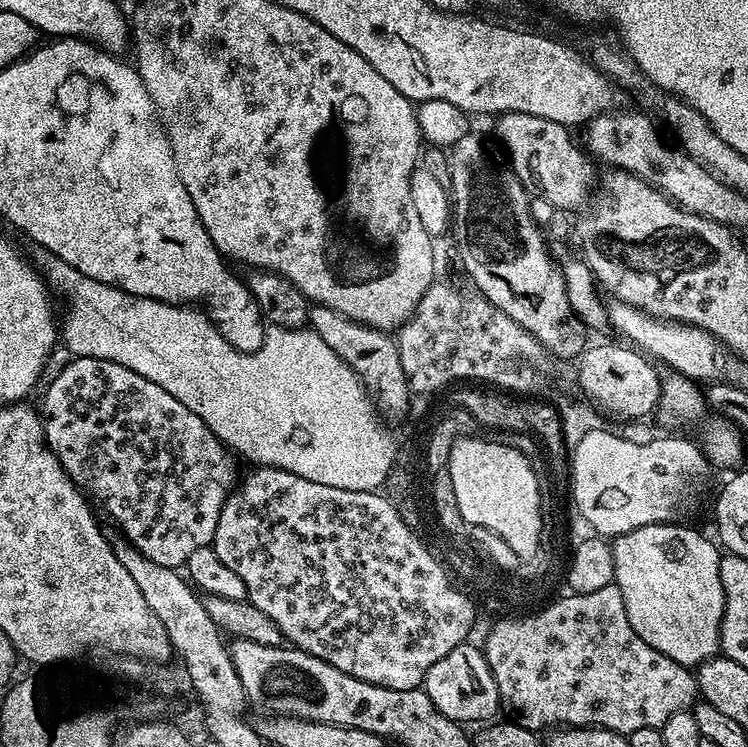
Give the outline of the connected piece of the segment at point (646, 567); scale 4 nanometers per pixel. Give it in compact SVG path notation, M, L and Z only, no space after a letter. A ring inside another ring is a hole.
M684 522L646 525L615 537L611 541L614 583L618 590L622 590L626 618L630 618L630 626L634 626L634 634L638 634L642 642L654 646L654 650L666 654L666 658L674 658L674 662L698 666L720 652L720 627L724 613L724 591L720 577L722 552L698 529L687 528L686 525Z

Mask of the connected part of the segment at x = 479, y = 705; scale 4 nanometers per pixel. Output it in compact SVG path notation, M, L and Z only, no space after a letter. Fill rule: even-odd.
M472 642L458 645L446 658L438 658L430 670L426 670L426 678L422 685L424 693L446 714L446 718L456 721L461 726L469 726L475 720L492 722L497 719L496 712L501 711L498 682L494 682L494 674L486 662L483 651Z

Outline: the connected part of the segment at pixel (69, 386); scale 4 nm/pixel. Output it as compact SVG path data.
M78 356L69 361L69 364L49 382L48 389L44 392L42 419L44 421L44 440L48 443L48 449L58 458L58 462L77 488L87 493L91 503L101 513L103 513L102 511L108 512L109 518L120 527L117 529L133 546L142 550L142 554L146 554L146 558L150 558L150 562L158 562L158 566L167 568L183 569L188 563L190 554L194 554L194 550L202 550L211 545L214 530L218 526L218 518L222 514L222 506L238 483L235 464L237 461L234 459L233 453L212 433L210 426L206 426L206 422L202 422L202 418L198 418L198 414L194 414L194 410L182 406L182 402L178 402L178 398L174 398L174 394L166 394L166 390L162 390L162 386L150 382L150 378L142 378L142 374L134 374L134 370L126 370L126 366L118 366L118 362L113 360Z

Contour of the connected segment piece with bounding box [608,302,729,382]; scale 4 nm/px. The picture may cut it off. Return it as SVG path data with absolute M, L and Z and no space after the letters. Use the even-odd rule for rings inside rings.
M619 302L608 304L608 323L613 329L616 327L625 336L623 339L639 349L644 356L656 362L661 360L665 369L697 382L720 382L725 379L724 371L728 368L729 353L715 336L700 328L659 320L634 306Z

